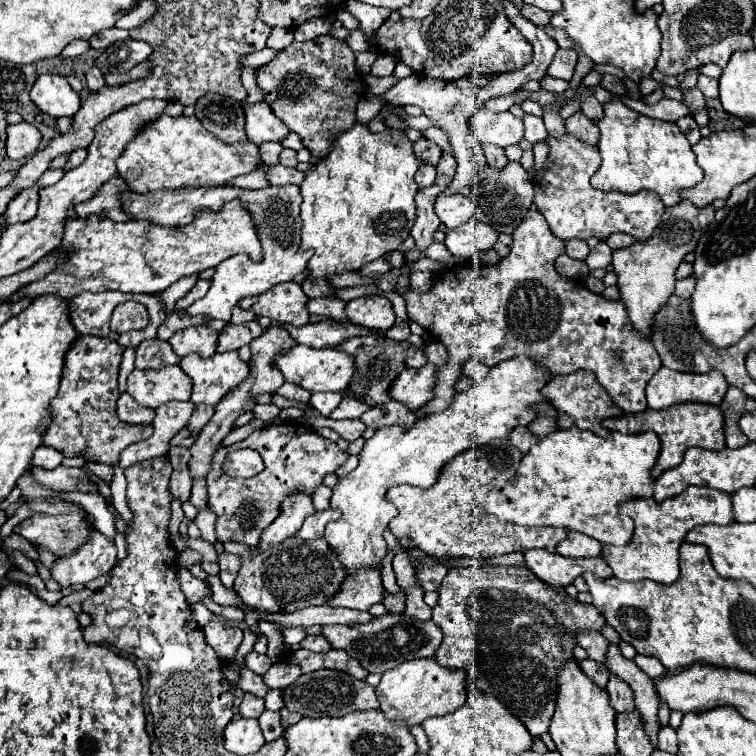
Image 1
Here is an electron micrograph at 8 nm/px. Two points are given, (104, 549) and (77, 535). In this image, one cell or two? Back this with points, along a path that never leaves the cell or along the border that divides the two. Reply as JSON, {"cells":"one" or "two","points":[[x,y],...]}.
{"cells":"two","points":[[57,559],[70,557],[73,553],[76,553],[80,548],[82,548],[82,546],[85,546],[87,544],[87,541],[91,539],[92,529]]}

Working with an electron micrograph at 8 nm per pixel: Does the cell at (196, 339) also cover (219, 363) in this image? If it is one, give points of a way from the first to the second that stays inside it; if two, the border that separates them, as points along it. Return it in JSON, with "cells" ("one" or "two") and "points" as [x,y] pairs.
{"cells":"two","points":[[182,357],[187,356],[188,354],[197,353],[197,355],[202,356],[202,358],[209,358],[210,356],[216,354],[217,351]]}

